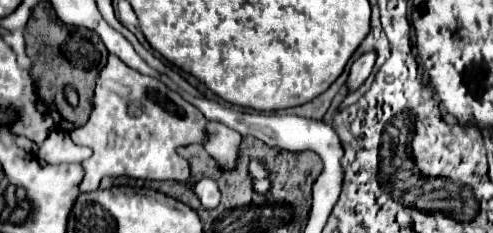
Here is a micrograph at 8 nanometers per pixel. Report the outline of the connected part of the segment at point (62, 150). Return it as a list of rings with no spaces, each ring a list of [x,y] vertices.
[[[53,130],[47,140],[39,148],[39,156],[47,164],[63,164],[63,162],[83,162],[91,156],[91,150],[79,146],[71,140],[71,136],[63,130]]]

